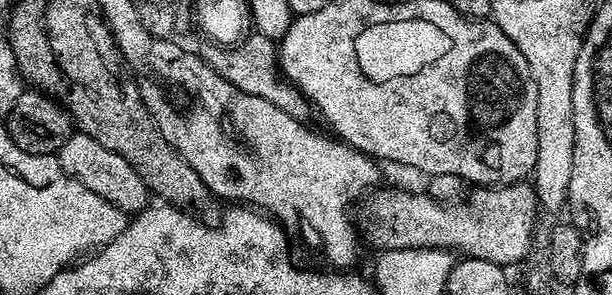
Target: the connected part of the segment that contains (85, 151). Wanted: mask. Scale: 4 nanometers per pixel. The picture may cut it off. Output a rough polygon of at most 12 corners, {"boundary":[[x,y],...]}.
{"boundary":[[75,131],[56,155],[66,175],[127,214],[152,193],[120,154]]}

